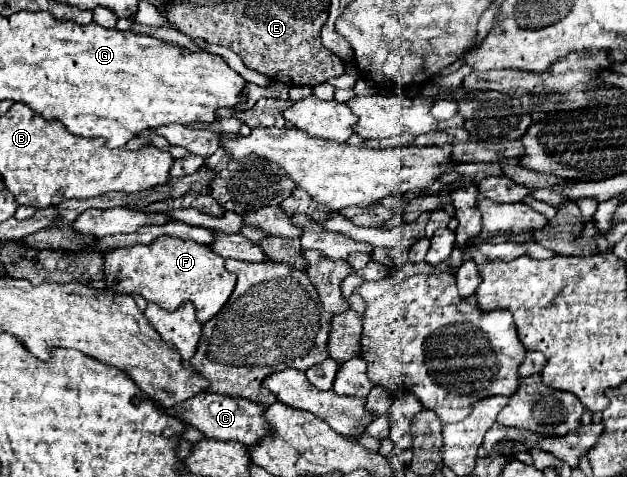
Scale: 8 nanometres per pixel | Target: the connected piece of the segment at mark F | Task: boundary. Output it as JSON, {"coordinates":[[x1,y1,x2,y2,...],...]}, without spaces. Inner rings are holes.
{"coordinates":[[158,237,150,245,134,245,114,251,106,265,106,283,118,293,140,293,146,301,174,311,182,301,192,301,198,323,210,321,234,291,236,275,226,271,224,257,216,255,208,245,184,241,178,237],[112,263,112,265,110,265]]}

